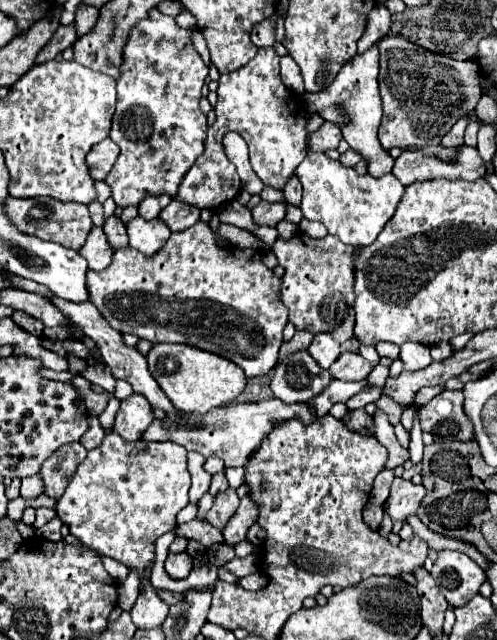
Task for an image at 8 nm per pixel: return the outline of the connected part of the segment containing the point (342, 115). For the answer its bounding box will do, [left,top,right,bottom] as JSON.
[303,46,393,178]

